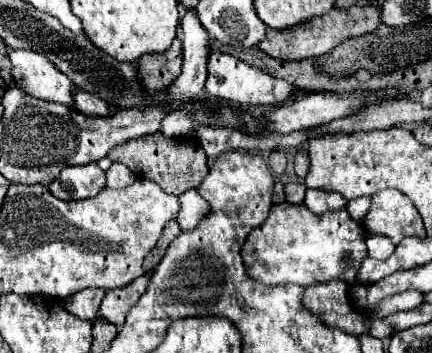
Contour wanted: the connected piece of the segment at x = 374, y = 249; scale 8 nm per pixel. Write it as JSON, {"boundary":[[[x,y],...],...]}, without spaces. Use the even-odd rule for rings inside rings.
{"boundary":[[[369,235],[369,239],[367,239],[367,249],[369,249],[369,257],[387,259],[387,257],[393,253],[395,245],[393,245],[387,237],[383,237],[383,235]]]}

